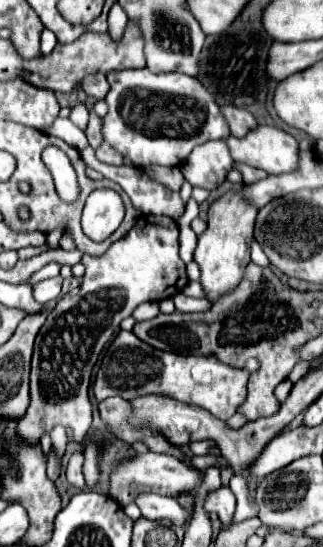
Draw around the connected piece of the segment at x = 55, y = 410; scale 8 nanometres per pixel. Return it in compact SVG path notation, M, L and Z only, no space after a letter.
M154 215L140 217L136 225L130 229L130 233L122 237L122 241L112 243L102 257L84 255L82 263L86 265L82 285L64 295L56 303L56 307L48 311L46 323L40 327L34 343L32 369L30 369L30 405L26 415L18 419L16 427L16 435L20 433L20 439L28 445L38 445L44 433L48 435L56 425L62 425L66 429L72 429L70 447L80 449L92 425L92 403L88 397L88 389L90 389L92 369L98 361L100 351L112 339L112 335L120 331L120 321L130 317L136 305L144 301L162 301L174 297L178 293L176 287L178 279L184 279L182 285L188 283L186 267L182 269L182 259L178 257L178 227L176 221L170 217L154 217Z

